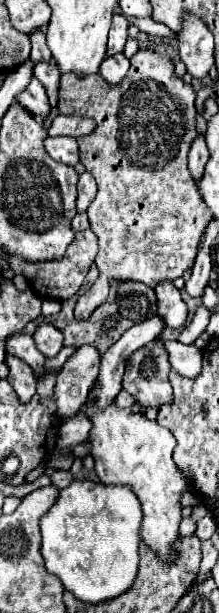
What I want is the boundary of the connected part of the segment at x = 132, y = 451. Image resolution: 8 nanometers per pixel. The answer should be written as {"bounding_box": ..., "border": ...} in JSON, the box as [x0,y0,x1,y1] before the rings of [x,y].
{"bounding_box":[86,405,188,563],"border":[[[110,405],[104,411],[86,409],[92,419],[92,457],[96,461],[96,475],[106,485],[128,485],[134,495],[142,503],[142,541],[156,557],[164,563],[176,563],[178,551],[174,545],[180,541],[180,521],[182,521],[182,491],[188,489],[188,483],[182,471],[172,461],[172,451],[176,439],[156,421],[148,421],[140,411],[132,413],[132,409],[118,409]]]}

